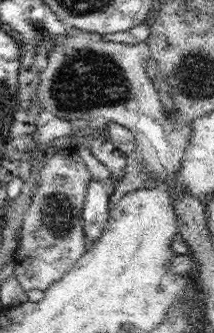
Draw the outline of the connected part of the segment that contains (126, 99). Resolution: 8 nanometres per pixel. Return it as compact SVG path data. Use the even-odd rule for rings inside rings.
M71 31L56 37L48 60L48 67L40 71L37 89L43 111L74 124L103 117L127 127L135 136L136 144L127 156L124 175L110 194L111 205L119 203L127 192L175 181L191 139L191 126L182 114L165 114L157 93L158 84L149 75L151 50L147 41L117 43L101 40L101 35L94 32Z

